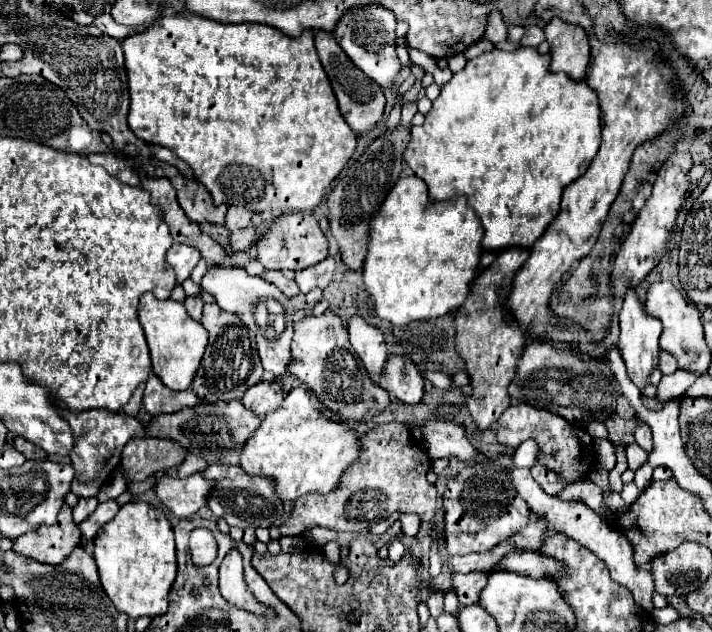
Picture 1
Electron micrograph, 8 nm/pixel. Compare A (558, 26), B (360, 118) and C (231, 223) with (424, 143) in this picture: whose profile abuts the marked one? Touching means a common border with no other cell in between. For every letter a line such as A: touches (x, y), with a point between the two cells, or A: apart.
A: touches (561, 73)
B: apart
C: apart

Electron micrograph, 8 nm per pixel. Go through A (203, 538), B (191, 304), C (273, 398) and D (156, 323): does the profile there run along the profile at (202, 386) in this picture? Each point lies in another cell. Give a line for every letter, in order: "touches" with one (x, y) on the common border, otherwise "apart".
A: apart
B: touches (202, 312)
C: touches (249, 388)
D: touches (203, 353)

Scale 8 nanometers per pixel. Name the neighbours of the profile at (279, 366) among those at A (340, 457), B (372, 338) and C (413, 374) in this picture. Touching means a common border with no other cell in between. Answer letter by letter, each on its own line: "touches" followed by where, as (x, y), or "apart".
A: apart
B: apart
C: apart

